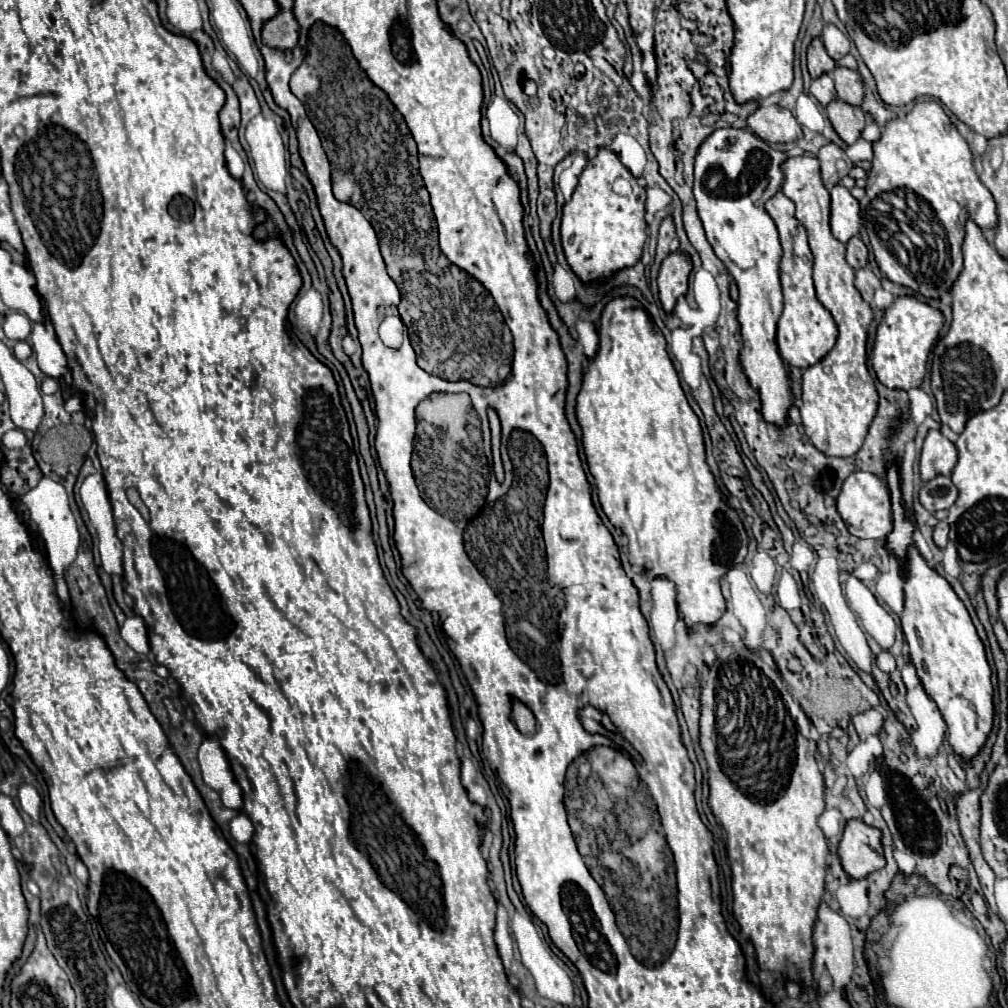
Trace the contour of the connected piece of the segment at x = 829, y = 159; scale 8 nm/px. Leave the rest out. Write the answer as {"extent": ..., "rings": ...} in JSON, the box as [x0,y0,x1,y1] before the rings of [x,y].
{"extent":[817,143,853,189],"rings":[[[835,143],[823,145],[817,153],[817,159],[821,163],[821,175],[823,175],[823,183],[827,189],[835,187],[853,167],[853,163],[845,155],[845,151],[841,147],[837,147]]]}

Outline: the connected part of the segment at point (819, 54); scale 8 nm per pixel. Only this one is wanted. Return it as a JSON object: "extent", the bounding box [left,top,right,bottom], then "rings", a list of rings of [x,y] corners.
{"extent":[807,37,835,79],"rings":[[[819,37],[813,39],[807,49],[807,67],[813,79],[817,79],[821,73],[829,73],[835,69],[835,61],[827,55],[823,41]]]}

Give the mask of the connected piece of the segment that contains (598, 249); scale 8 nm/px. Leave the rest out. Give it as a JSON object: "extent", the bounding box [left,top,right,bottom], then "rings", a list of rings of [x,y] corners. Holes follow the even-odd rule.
{"extent":[561,149,645,285],"rings":[[[599,149],[581,173],[571,201],[563,205],[561,245],[571,271],[585,285],[599,285],[613,273],[635,265],[641,259],[645,239],[645,189],[627,171],[627,167],[623,167],[611,149]],[[617,177],[623,177],[633,185],[633,193],[629,197],[613,193],[611,185]]]}

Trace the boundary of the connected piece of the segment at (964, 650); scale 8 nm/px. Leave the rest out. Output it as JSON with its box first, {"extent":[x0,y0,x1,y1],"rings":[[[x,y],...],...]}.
{"extent":[901,547,995,763],"rings":[[[909,547],[907,565],[901,627],[911,649],[911,661],[925,693],[935,701],[947,723],[947,741],[953,753],[969,763],[983,749],[995,715],[991,667],[985,657],[985,647],[963,601],[937,571],[929,569],[917,547]]]}

